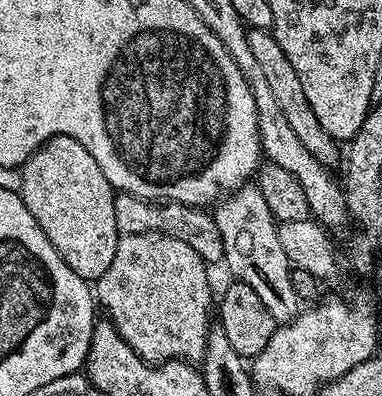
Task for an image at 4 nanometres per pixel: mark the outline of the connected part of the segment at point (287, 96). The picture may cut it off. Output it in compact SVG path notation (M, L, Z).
M248 29L248 42L250 51L254 54L254 63L258 63L262 75L269 84L269 90L273 92L274 99L277 100L278 107L285 113L285 118L289 121L290 127L294 130L294 135L301 139L303 147L310 155L318 159L324 168L332 169L333 166L342 159L342 149L339 142L332 136L327 135L322 128L322 123L315 118L314 111L311 110L310 103L307 102L306 91L303 90L302 81L298 73L294 70L290 59L286 59L286 51L278 47L276 34L266 29Z

